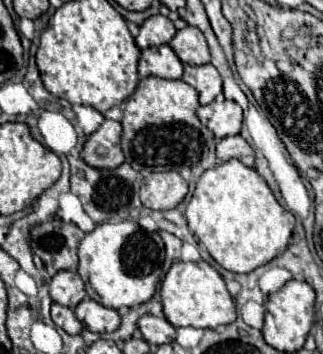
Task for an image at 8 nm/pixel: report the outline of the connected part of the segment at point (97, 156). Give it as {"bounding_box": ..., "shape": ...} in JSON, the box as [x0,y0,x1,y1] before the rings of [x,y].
{"bounding_box":[83,120,123,168],"shape":[[[105,120],[99,130],[95,130],[83,150],[83,160],[93,168],[117,168],[123,162],[123,152],[119,146],[121,140],[121,124],[115,120]]]}

